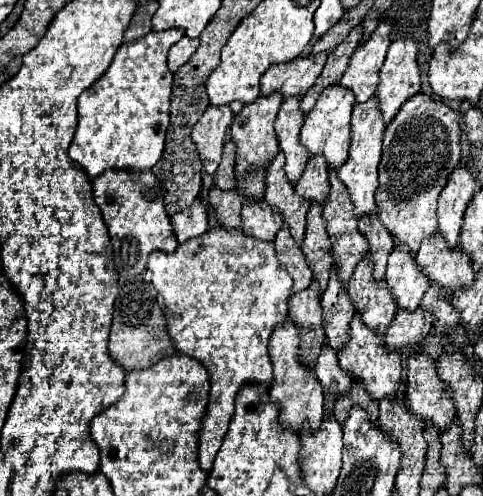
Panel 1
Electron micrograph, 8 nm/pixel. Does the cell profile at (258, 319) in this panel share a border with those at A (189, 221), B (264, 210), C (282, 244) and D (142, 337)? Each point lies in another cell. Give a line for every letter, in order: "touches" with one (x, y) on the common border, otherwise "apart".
A: touches (193, 237)
B: touches (254, 237)
C: touches (284, 268)
D: touches (163, 316)

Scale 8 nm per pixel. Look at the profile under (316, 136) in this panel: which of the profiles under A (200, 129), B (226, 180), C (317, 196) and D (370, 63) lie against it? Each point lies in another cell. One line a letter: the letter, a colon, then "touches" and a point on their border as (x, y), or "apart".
A: apart
B: apart
C: touches (323, 157)
D: touches (349, 91)

